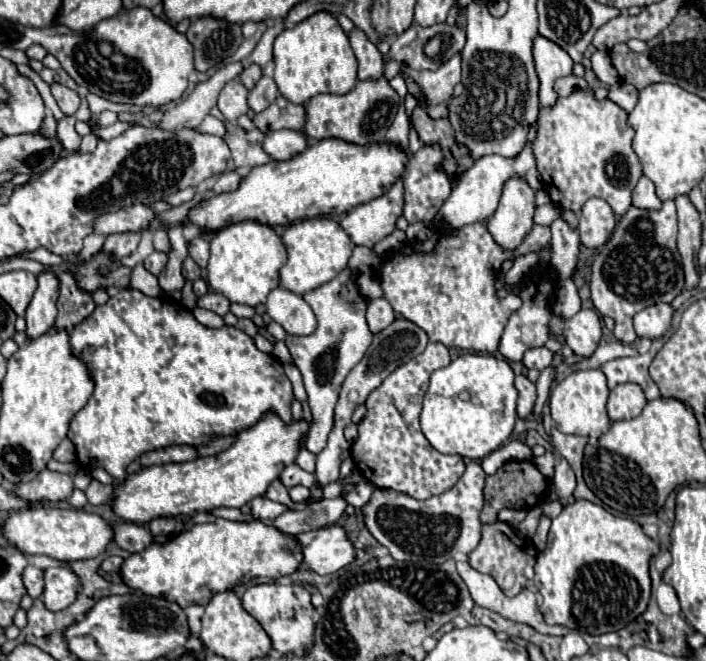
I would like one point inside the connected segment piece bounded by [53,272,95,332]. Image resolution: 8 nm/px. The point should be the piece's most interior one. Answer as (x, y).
(74, 306)

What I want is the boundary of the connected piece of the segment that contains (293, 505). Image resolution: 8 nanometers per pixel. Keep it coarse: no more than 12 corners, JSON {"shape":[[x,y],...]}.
{"shape":[[279,480],[269,486],[265,498],[285,504],[289,510],[305,510],[305,502],[293,502]]}

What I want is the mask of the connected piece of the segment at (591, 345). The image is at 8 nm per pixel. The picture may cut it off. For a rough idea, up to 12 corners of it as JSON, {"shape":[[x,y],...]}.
{"shape":[[579,310],[563,324],[577,356],[591,356],[601,340],[595,310]]}

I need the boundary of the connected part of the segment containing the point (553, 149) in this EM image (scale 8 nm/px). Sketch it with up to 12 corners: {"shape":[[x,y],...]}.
{"shape":[[577,88],[531,144],[561,210],[631,208],[643,168],[627,112]]}

